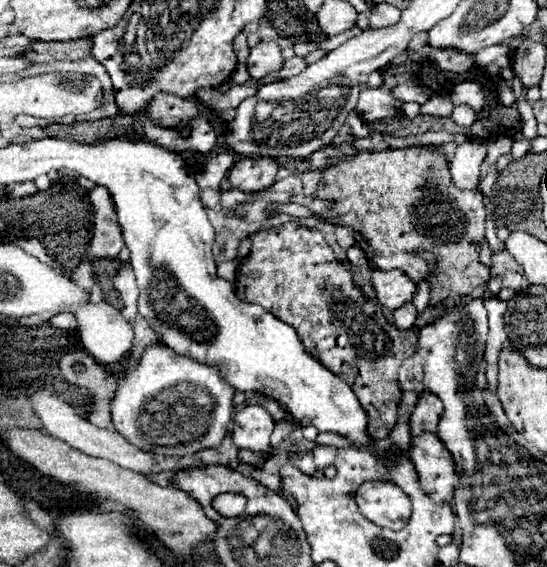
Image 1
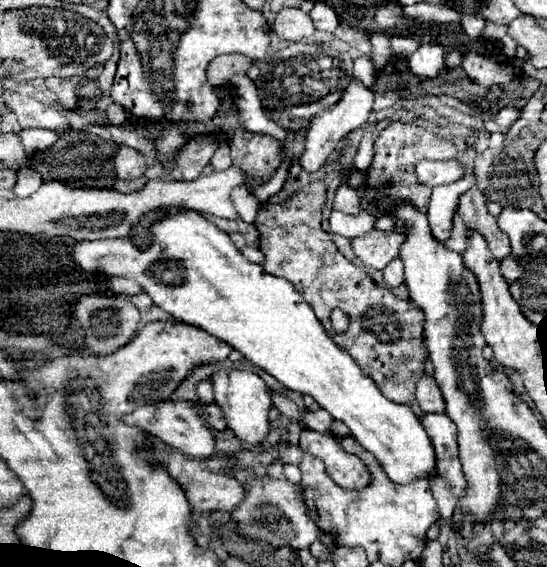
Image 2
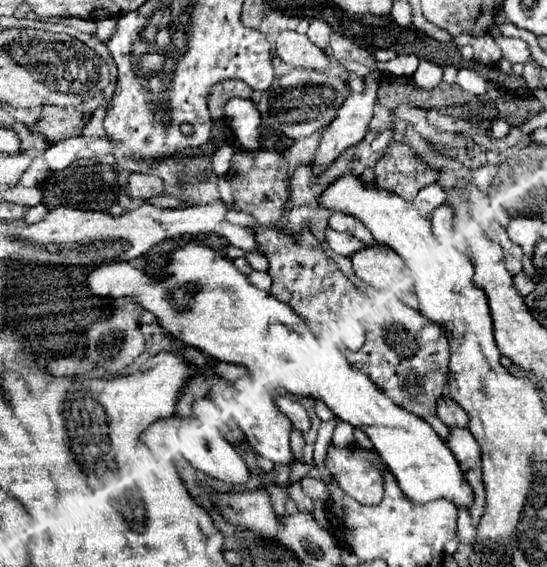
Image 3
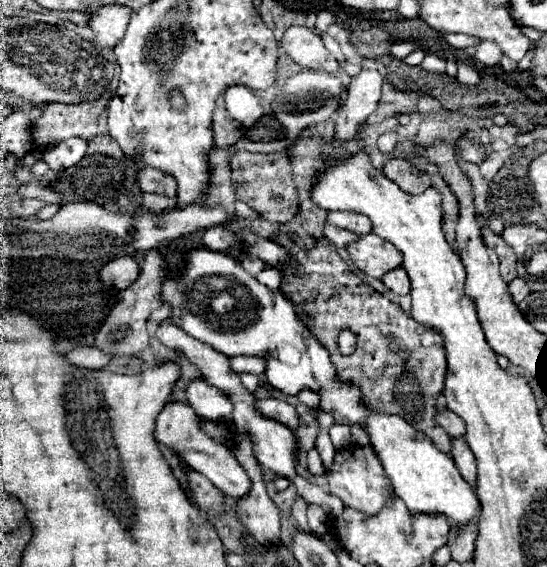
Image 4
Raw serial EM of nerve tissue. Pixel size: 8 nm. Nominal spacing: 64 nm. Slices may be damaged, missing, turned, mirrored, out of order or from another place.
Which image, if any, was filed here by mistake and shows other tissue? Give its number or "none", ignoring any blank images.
none

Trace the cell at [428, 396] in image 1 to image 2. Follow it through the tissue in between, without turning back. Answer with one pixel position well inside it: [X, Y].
[429, 397]

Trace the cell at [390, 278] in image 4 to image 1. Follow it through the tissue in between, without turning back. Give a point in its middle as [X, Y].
[405, 317]

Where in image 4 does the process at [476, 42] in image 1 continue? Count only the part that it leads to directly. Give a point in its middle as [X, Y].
[543, 2]

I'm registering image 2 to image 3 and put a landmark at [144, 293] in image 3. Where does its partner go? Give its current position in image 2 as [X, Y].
[140, 267]

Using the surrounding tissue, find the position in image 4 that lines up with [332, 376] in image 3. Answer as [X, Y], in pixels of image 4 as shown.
[327, 380]

